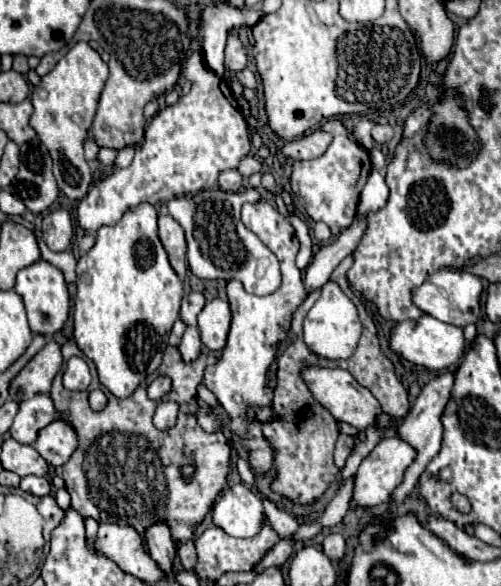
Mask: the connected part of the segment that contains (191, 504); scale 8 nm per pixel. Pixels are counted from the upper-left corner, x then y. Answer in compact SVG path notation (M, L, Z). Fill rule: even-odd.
M66 340L64 344L62 344L62 356L64 356L64 360L68 360L68 358L72 358L72 356L80 356L80 358L84 358L88 364L90 364L90 370L92 370L92 384L90 384L90 388L88 390L84 390L84 392L72 392L72 390L66 390L64 386L62 386L62 372L64 370L60 370L58 374L56 374L56 378L54 378L54 384L52 384L52 390L50 390L50 396L52 396L52 400L54 400L54 406L56 406L56 410L68 420L68 422L72 422L74 424L74 428L76 428L76 432L78 432L78 448L74 450L74 454L70 456L70 460L66 462L66 464L62 464L62 466L58 466L56 468L56 474L66 482L66 490L68 490L68 494L72 496L72 508L76 508L76 512L80 512L84 518L94 518L94 520L98 520L98 522L114 522L114 524L132 524L140 534L144 534L144 530L150 526L150 524L154 524L154 522L160 522L160 520L166 520L166 524L170 526L170 530L172 530L172 538L178 542L178 556L180 556L180 560L182 560L182 566L186 568L186 570L192 570L194 568L194 564L196 564L196 550L194 550L194 528L204 520L204 516L206 516L206 512L212 508L212 502L214 502L214 498L218 496L218 492L224 488L224 484L226 484L226 474L228 474L228 464L230 464L230 446L228 446L228 442L226 442L226 436L222 434L222 432L216 432L216 434L208 434L208 432L204 432L200 426L198 426L198 422L196 422L196 410L198 410L198 402L196 402L196 388L198 388L198 384L202 382L202 372L204 372L204 368L206 368L206 364L210 364L208 362L208 358L214 358L212 354L200 354L194 362L184 362L182 360L182 356L180 356L180 350L176 348L176 346L168 346L166 350L164 350L164 356L162 356L162 364L160 364L160 368L156 370L156 374L168 374L170 378L172 378L172 390L170 390L170 394L168 396L182 396L182 410L178 412L178 418L176 418L176 424L172 426L172 428L168 428L168 430L158 430L156 426L154 426L154 422L152 422L152 416L154 416L154 412L156 412L156 408L158 408L158 402L154 402L154 400L150 400L148 396L146 396L146 384L140 384L136 390L134 390L134 394L132 396L128 396L128 398L116 398L116 396L112 396L102 384L100 384L100 380L98 380L98 376L96 376L96 370L94 370L94 364L76 348L76 344L74 344L74 340ZM96 388L100 388L106 396L108 396L108 406L102 410L102 412L92 412L90 410L90 406L88 406L88 394L92 392L92 390L96 390ZM190 458L194 458L194 464L196 464L196 480L192 480L192 484L184 484L184 480L180 480L180 464L188 464L188 460Z

